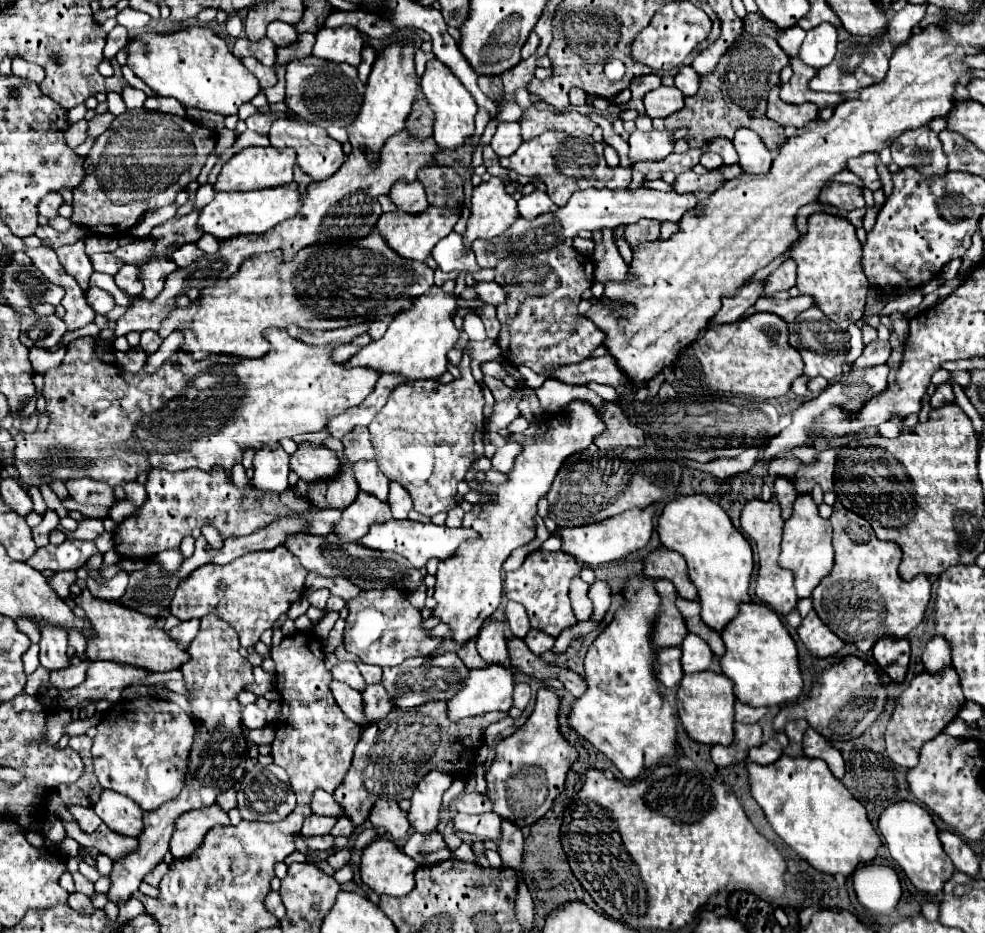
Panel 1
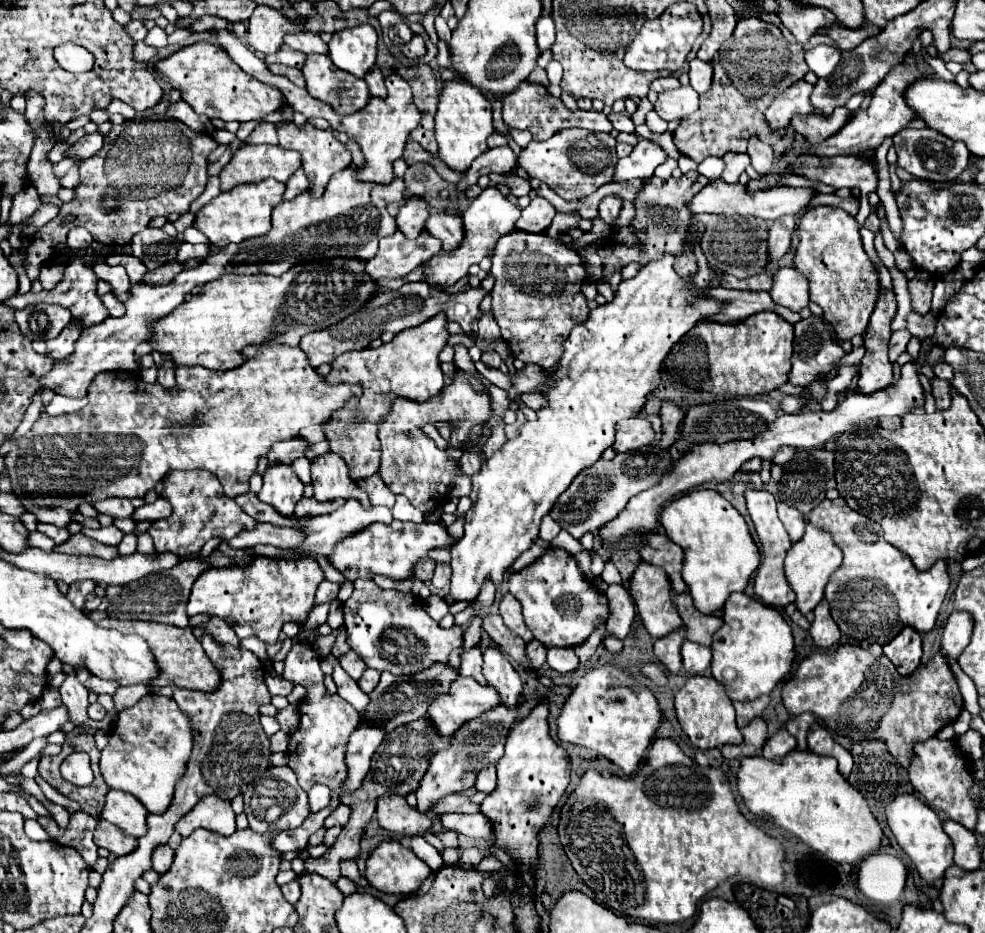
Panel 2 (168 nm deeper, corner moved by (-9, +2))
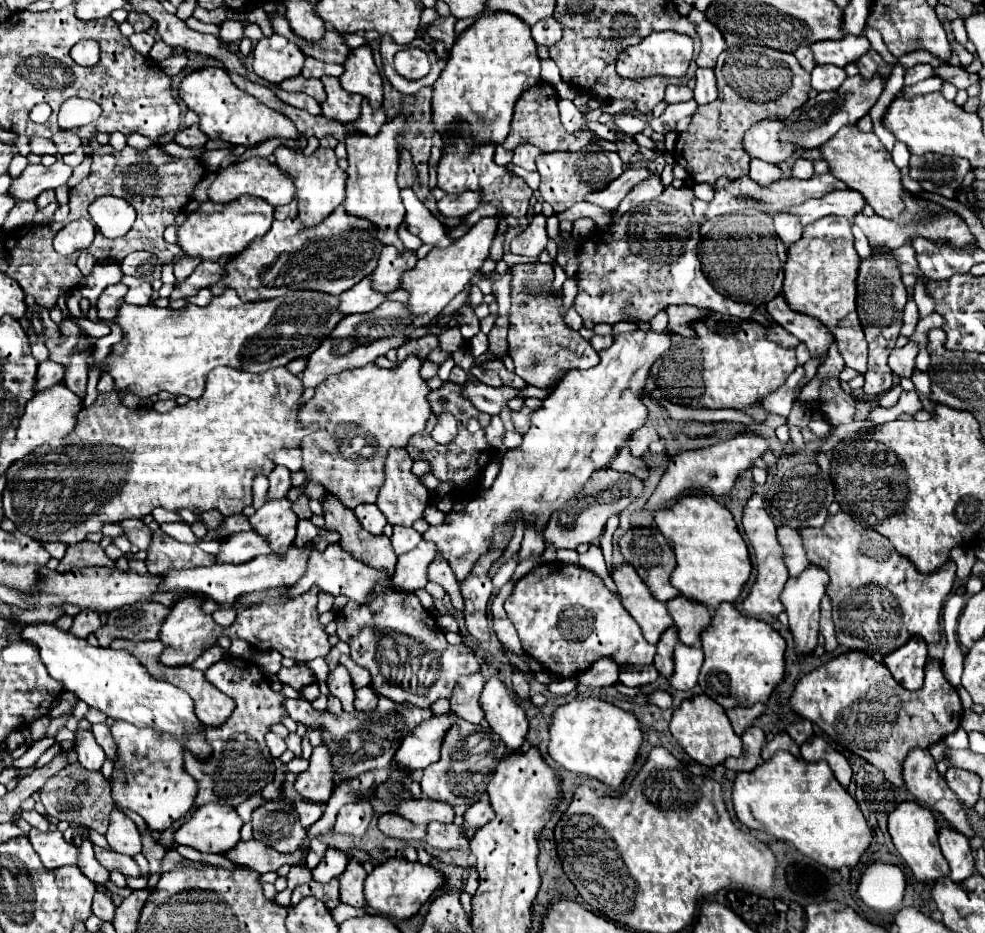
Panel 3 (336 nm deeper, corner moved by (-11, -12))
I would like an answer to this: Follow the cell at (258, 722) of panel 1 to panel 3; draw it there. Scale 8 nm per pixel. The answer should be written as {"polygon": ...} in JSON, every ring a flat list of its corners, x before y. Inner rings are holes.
{"polygon":[[268,732,268,734,266,734,266,744,268,744,270,754,272,754,274,758,278,758,278,756,286,750,284,738,282,738,282,736,278,736,278,734,272,734,272,732]]}

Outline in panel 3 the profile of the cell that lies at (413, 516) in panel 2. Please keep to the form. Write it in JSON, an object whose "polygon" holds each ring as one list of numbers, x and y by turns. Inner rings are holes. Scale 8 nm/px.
{"polygon":[[394,526,394,534,390,538,398,556,412,550,420,540,422,540,422,534,418,534,414,528,406,528,406,526]]}

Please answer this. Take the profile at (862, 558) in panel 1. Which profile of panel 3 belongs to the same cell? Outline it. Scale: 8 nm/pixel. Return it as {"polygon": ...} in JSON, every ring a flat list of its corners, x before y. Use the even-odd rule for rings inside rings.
{"polygon":[[848,512,828,516,822,528,800,530,800,536,810,562,826,568,830,574,826,594,832,602,840,646,884,658,904,646,912,636,922,636,926,644,940,640,942,608,956,578,954,562,944,564,932,574,920,574,912,562,896,554,888,538,872,528,862,528]]}

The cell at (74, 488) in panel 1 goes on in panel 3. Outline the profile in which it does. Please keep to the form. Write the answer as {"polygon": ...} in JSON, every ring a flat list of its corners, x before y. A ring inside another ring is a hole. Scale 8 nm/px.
{"polygon":[[128,518,128,520,122,520,118,522,118,526,124,530,124,536,134,544,138,546,140,550,146,550,150,546,150,540,152,540,152,532,148,530,148,526,142,522,142,520,136,520,136,518]]}

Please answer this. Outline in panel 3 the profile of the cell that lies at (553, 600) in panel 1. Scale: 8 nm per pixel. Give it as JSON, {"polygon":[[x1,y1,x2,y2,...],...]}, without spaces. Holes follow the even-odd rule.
{"polygon":[[562,562,536,566,532,572,528,572,524,578,516,582,514,592,506,600,504,608,518,630,524,650,532,654,532,658,536,658,540,664,544,664,546,670,562,678,588,670,596,660,604,656,614,658,620,666,644,666,652,664,652,658,656,654,656,648,644,640,640,626,624,610,620,598,614,592,610,592,596,574,580,566,566,566]]}

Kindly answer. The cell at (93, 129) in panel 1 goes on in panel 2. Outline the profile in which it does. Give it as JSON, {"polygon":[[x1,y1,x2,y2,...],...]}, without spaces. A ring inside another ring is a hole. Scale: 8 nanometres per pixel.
{"polygon":[[98,132,86,134,86,136,82,136,76,142,76,148,74,148,74,144,68,148,66,158,74,158,74,160,80,160,82,162,82,160,94,156,102,148,102,144,104,144,104,136,102,134,98,134]]}

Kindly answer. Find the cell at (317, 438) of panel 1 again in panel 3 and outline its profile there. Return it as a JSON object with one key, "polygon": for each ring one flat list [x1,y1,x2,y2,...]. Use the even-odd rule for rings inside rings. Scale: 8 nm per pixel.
{"polygon":[[274,466,274,470,270,472,268,480,270,480,270,488,268,488,268,498,284,498,292,486,290,480,292,472,288,468,282,466]]}

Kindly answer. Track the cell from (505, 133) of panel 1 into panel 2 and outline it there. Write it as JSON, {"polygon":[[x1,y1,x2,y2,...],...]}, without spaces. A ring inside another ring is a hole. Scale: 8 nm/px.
{"polygon":[[510,146,492,148,482,156,478,156,478,160,474,160,474,164,466,170,466,174,460,178,456,186,460,192,466,192,470,186,478,182,482,174,508,174,514,170,514,166,516,166,516,154,512,152]]}

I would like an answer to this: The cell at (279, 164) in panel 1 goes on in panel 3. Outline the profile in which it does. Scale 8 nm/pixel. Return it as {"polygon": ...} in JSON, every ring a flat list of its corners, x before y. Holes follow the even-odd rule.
{"polygon":[[250,158,250,160,244,160,244,162,230,164,228,168,222,168,218,172,216,180,212,182,210,190,208,190,210,200,212,202,220,202,220,204,232,202,232,200,236,200,242,194,264,198,264,200,272,202,272,206,284,206,284,204,288,204,294,198,296,186,294,186,292,176,286,174,284,170,280,170,276,164,272,164,272,162,264,160,264,158]]}

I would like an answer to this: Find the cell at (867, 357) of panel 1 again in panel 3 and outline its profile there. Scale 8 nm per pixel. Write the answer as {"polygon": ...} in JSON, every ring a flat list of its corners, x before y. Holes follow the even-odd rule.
{"polygon":[[908,342,902,348,894,348,888,364,892,368,892,372,900,378,910,378,910,374,914,372,914,358,918,354,918,344,916,342]]}

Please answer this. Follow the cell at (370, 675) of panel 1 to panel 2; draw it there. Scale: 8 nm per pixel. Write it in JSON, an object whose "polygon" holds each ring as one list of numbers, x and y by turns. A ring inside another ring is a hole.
{"polygon":[[366,668,366,672,358,680,358,686,368,694,368,692,372,692,378,686,378,680,380,680,380,672,376,672,372,668]]}

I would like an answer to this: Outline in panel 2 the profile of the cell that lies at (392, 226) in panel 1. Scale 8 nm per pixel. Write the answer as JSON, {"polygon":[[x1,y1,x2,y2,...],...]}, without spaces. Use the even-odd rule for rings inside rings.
{"polygon":[[396,230,392,236,380,240,380,248,376,256,366,262,364,272,374,282,380,278,404,278,440,250,442,244,428,232,422,232,416,240,400,242,400,230]]}

